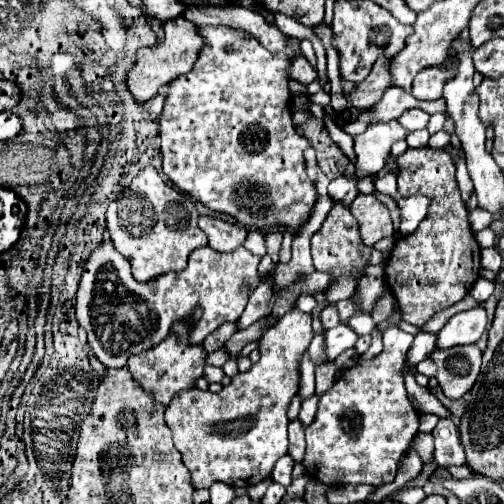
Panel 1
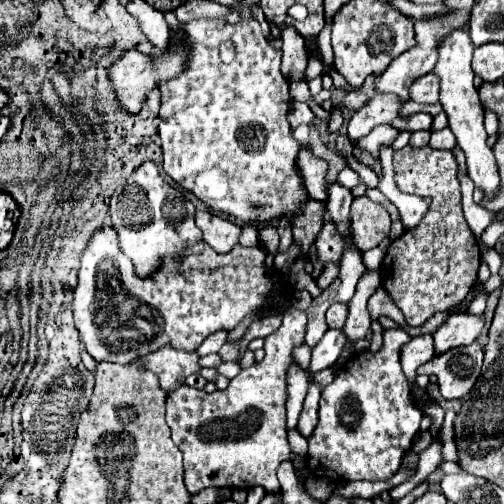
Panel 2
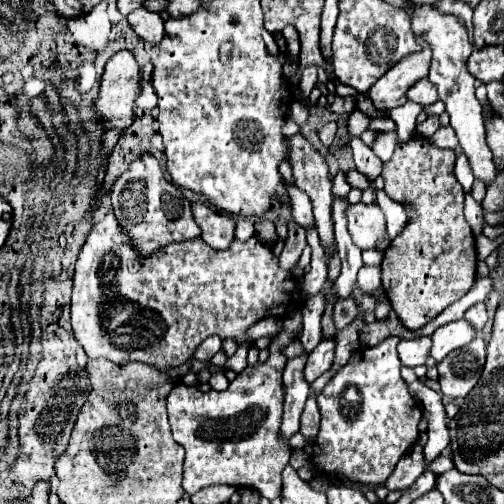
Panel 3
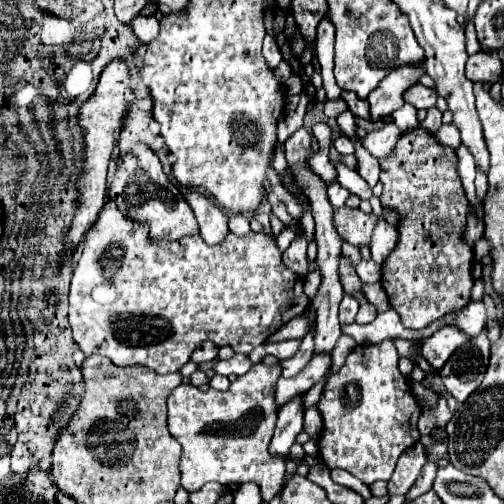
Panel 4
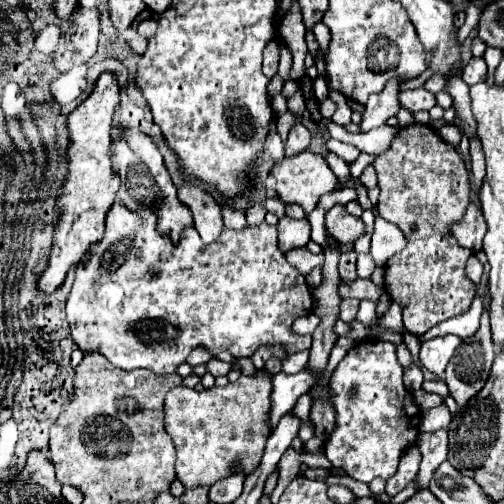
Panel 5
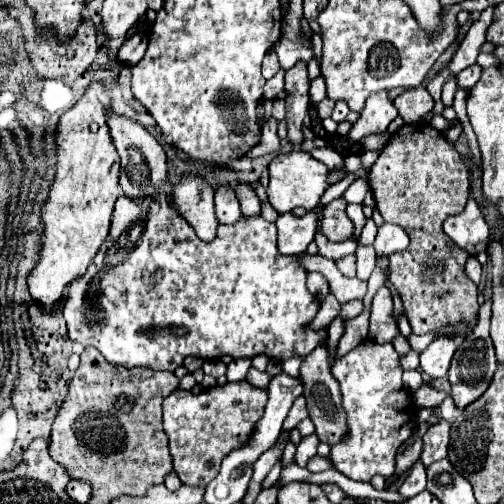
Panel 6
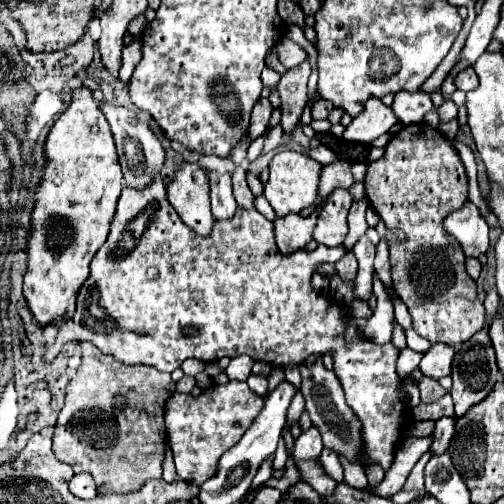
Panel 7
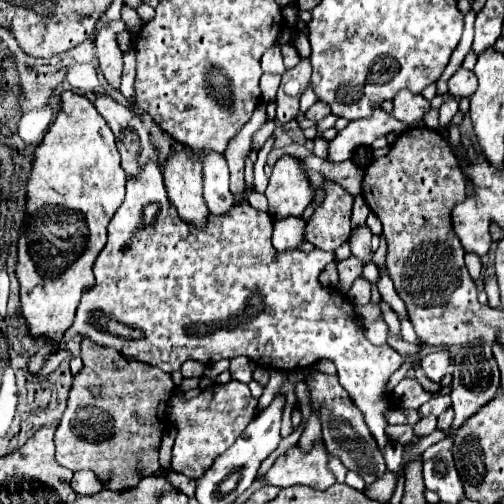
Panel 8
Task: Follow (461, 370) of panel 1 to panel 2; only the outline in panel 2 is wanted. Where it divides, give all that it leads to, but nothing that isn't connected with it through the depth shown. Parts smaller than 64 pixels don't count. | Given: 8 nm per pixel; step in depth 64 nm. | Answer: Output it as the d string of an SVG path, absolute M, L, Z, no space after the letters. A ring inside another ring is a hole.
M478 342L448 350L444 356L434 356L430 362L418 368L418 374L436 374L440 382L440 394L446 400L466 396L476 384L482 368L482 346Z

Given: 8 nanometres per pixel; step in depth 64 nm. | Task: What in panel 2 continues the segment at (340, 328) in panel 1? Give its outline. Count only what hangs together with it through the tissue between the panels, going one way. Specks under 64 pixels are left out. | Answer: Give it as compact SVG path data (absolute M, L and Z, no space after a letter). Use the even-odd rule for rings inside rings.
M328 330L320 344L316 344L312 348L312 358L310 358L310 364L308 364L308 372L310 376L314 378L320 370L326 370L326 368L332 368L334 362L338 360L340 352L344 348L344 334L342 330Z

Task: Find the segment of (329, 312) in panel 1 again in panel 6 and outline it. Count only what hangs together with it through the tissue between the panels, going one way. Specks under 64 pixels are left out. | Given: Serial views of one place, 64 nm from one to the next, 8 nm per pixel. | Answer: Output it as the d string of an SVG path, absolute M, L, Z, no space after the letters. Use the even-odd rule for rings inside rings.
M352 300L352 302L346 302L346 304L342 306L340 316L342 316L342 320L350 320L350 318L356 318L362 310L364 310L362 300Z

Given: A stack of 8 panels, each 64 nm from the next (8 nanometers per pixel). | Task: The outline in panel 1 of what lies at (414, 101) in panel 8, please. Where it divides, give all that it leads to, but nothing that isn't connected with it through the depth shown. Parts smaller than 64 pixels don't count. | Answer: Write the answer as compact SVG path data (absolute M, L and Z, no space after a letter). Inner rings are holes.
M426 68L418 72L412 84L412 96L418 100L438 100L444 88L444 72L440 68Z

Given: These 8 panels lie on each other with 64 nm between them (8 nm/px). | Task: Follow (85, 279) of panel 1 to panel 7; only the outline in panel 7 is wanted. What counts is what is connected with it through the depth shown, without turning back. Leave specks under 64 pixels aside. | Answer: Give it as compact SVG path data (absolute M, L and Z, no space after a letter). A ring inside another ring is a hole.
M154 174L152 176L152 182L138 190L138 188L130 188L126 186L124 188L124 194L120 196L118 200L118 206L116 206L116 214L114 214L114 220L110 224L110 234L108 234L108 240L104 242L104 246L98 250L98 254L94 256L92 264L90 264L90 278L88 282L84 284L84 288L80 290L80 296L78 296L78 302L76 302L76 312L74 312L74 318L68 320L68 324L62 324L60 330L58 330L58 336L56 336L56 342L54 346L62 346L66 342L72 342L72 340L78 340L78 342L92 342L94 346L98 346L100 350L116 356L120 362L124 364L146 364L146 366L154 366L162 372L174 372L176 368L180 368L180 364L186 360L186 358L196 358L196 360L202 360L202 362L218 362L220 358L228 356L228 358L236 358L240 354L248 354L252 360L260 360L260 362L266 362L266 364L272 364L272 366L286 366L286 364L303 364L312 354L324 355L328 352L332 353L334 358L334 374L338 376L344 392L346 392L346 402L348 406L356 412L356 416L360 418L362 422L362 436L364 436L364 442L366 442L366 456L364 460L360 462L348 462L348 460L342 460L340 456L340 462L344 466L344 480L346 484L350 484L352 488L366 488L368 486L368 480L366 480L366 472L364 472L364 466L362 464L370 464L370 462L378 462L382 464L384 470L388 470L392 466L392 460L394 460L394 448L396 444L400 442L402 438L402 428L406 428L410 424L410 416L404 414L404 412L410 412L410 406L406 406L404 402L400 402L398 398L398 386L400 386L400 380L398 380L398 374L396 374L396 360L398 360L398 354L400 350L394 346L394 344L384 344L384 346L378 346L374 342L368 342L368 340L354 340L354 342L346 342L346 312L344 312L344 306L338 304L338 302L332 302L330 300L330 294L326 292L318 292L314 286L312 286L312 276L316 274L318 266L324 264L324 262L336 262L344 256L344 246L336 246L336 248L324 248L322 244L314 250L314 252L292 252L292 254L280 254L275 243L274 238L274 224L268 220L266 216L262 216L258 210L244 210L244 208L238 208L236 214L228 220L216 220L214 226L212 226L212 232L210 236L196 236L196 232L192 228L188 228L180 218L178 214L174 212L174 208L168 204L166 200L166 186L162 182L162 176L160 174ZM138 214L146 214L148 220L146 220L146 226L144 226L144 232L140 236L134 236L132 234L132 228L130 228L130 222L138 216ZM106 318L110 318L116 328L120 330L112 330L112 332L106 332Z

